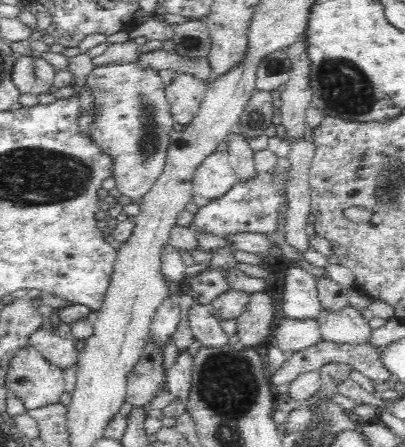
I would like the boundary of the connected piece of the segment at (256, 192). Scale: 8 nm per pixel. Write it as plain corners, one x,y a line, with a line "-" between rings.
288,168
286,171
263,171
251,179
238,181
223,197
211,200
211,203
198,209
193,218
193,230
210,232
219,237
235,233
259,233
269,237
275,235
279,229
279,207
287,201
286,185
293,178

